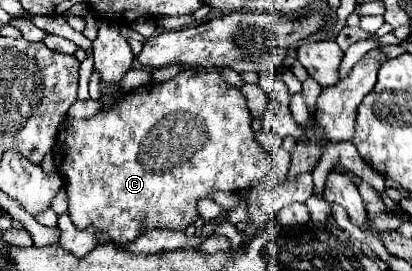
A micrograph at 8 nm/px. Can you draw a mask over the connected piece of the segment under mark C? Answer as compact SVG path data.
M181 69L179 75L171 81L165 83L147 83L131 93L127 93L119 105L115 105L111 111L97 113L95 117L87 121L71 119L65 117L61 123L53 155L55 155L55 165L59 175L65 179L65 191L69 195L69 217L77 229L87 229L89 225L95 227L97 241L107 241L115 245L129 245L133 243L141 233L147 229L171 229L171 231L185 231L191 223L197 221L197 201L209 197L215 191L225 191L225 193L235 193L235 191L245 191L265 179L269 169L273 167L271 155L255 141L255 133L251 129L251 113L247 109L245 97L237 87L231 87L229 83L223 81L219 71L197 71L197 69Z

